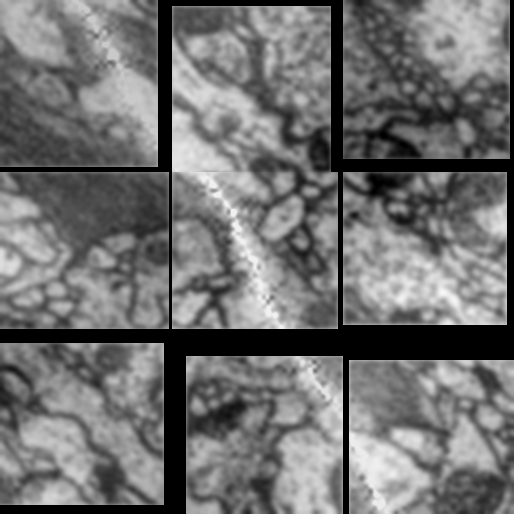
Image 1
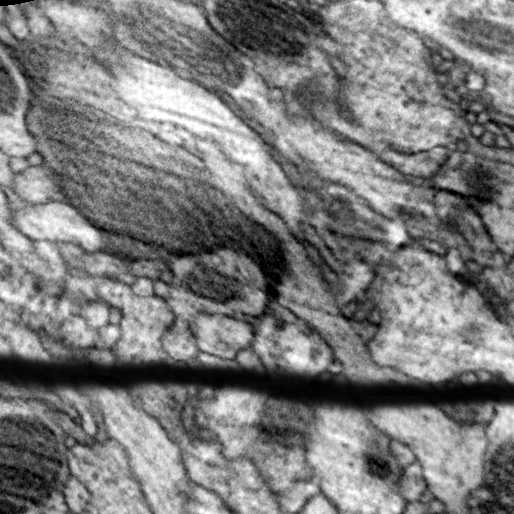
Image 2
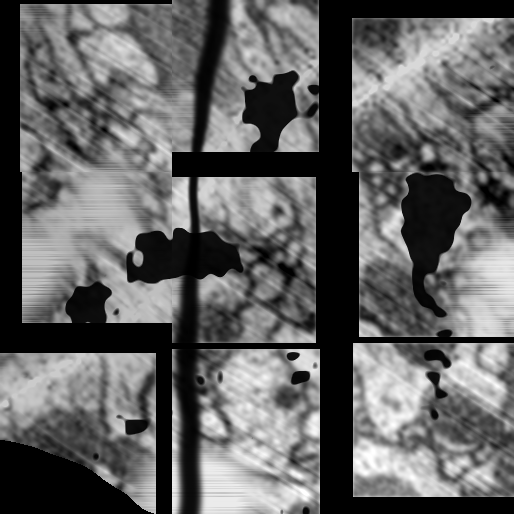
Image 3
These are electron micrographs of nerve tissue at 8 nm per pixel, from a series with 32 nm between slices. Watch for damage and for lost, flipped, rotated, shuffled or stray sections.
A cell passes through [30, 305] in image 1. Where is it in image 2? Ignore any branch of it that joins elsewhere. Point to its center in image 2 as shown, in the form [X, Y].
[75, 333]

